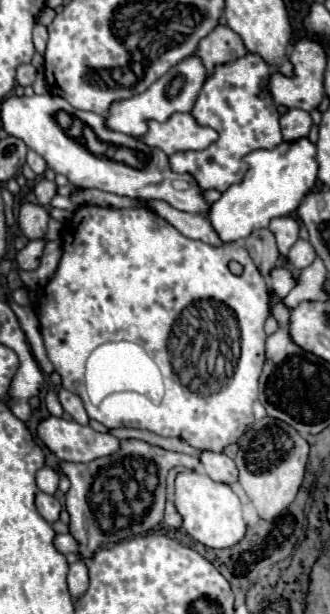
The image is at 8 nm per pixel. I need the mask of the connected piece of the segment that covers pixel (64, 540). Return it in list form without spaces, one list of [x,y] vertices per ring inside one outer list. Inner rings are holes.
[[[57,534],[55,536],[55,548],[64,555],[79,554],[79,542],[75,542],[75,538],[71,534]]]

